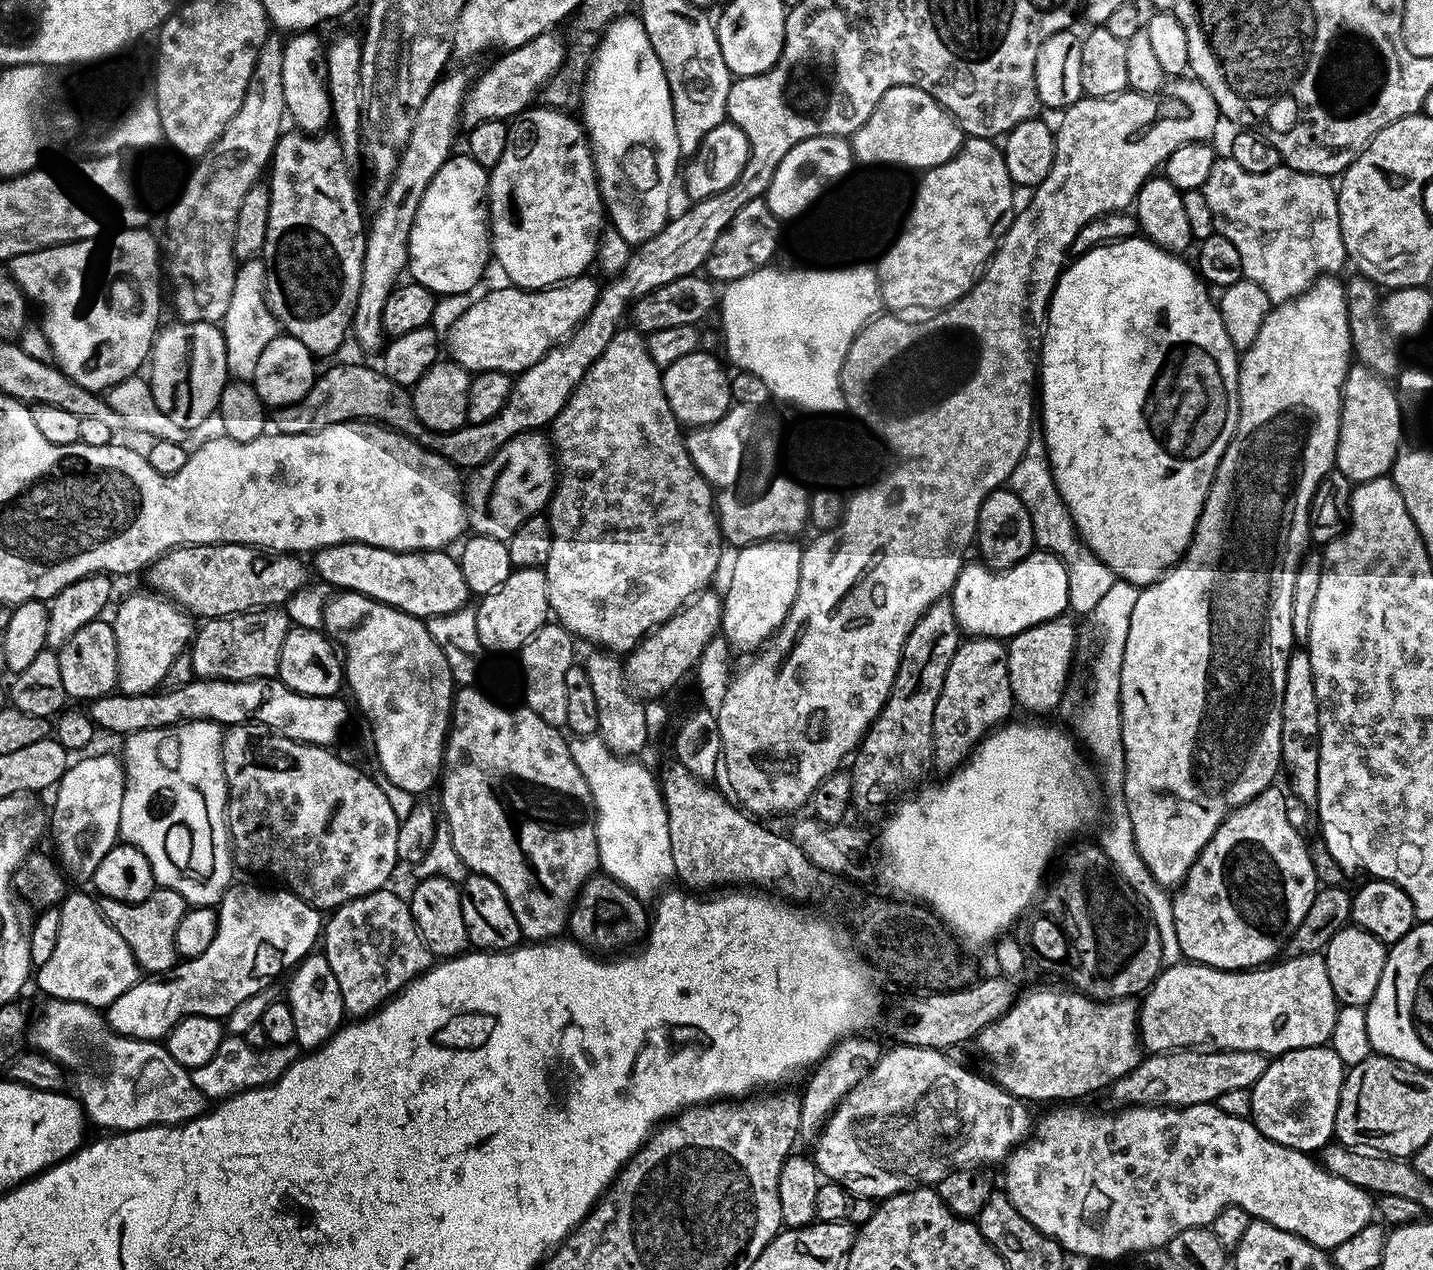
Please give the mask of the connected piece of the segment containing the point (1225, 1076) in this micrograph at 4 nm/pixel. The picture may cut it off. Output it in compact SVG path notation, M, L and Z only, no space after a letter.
M1182 1048L1175 1052L1157 1052L1141 1059L1130 1074L1118 1078L1110 1086L1110 1093L1124 1106L1159 1106L1185 1108L1187 1104L1210 1104L1218 1094L1239 1088L1251 1089L1268 1068L1269 1057L1262 1052L1246 1050L1197 1050Z

